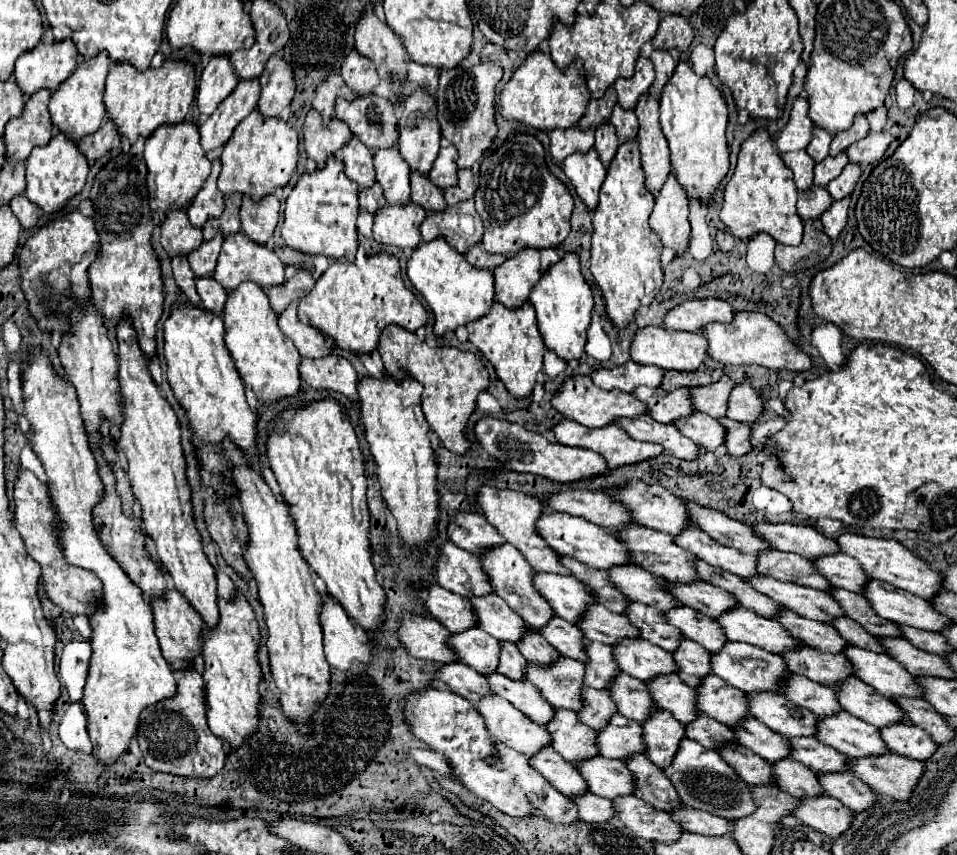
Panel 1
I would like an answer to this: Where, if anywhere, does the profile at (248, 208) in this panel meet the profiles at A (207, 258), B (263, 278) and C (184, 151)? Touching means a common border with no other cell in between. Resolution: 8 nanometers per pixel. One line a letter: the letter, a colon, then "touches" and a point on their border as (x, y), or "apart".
A: apart
B: touches (251, 238)
C: apart

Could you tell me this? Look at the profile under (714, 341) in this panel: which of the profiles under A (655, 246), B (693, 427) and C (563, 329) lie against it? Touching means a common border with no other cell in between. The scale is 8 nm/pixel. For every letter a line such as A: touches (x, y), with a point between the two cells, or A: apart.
A: apart
B: apart
C: apart

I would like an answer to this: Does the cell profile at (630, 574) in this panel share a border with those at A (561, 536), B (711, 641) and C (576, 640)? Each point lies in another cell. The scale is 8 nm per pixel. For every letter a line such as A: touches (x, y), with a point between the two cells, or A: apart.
A: touches (617, 564)
B: touches (671, 607)
C: apart

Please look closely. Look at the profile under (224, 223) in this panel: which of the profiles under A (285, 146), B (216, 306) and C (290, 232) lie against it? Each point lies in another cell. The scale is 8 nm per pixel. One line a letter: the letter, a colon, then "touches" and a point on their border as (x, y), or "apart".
A: touches (234, 193)
B: apart
C: apart

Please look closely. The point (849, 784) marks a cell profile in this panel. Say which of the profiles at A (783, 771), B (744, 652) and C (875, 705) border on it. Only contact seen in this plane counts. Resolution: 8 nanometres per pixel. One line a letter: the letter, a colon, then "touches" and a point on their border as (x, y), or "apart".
A: touches (818, 782)
B: apart
C: apart

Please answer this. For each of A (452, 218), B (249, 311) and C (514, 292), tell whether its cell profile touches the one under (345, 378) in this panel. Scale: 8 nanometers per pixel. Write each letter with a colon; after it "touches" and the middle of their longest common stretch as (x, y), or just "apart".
A: apart
B: touches (298, 370)
C: apart

